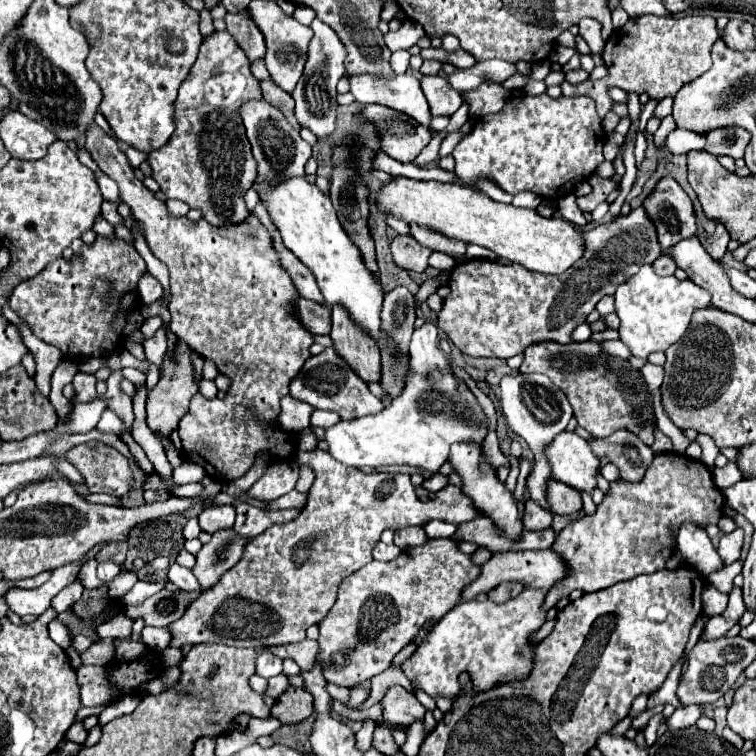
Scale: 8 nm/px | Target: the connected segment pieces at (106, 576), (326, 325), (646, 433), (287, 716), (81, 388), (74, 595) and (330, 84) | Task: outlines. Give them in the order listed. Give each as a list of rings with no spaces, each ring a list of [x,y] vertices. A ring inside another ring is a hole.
[[[101,562],[99,566],[97,566],[97,576],[99,576],[99,580],[103,582],[103,584],[107,584],[107,582],[111,582],[117,574],[119,574],[119,566],[117,564],[113,564],[113,562]]]
[[[305,298],[297,302],[299,318],[309,328],[311,334],[329,334],[331,332],[331,308],[327,304],[315,304]]]
[[[541,342],[541,344],[533,344],[529,348],[525,348],[523,352],[523,364],[519,366],[521,374],[529,374],[529,372],[541,372],[545,376],[551,378],[551,382],[561,388],[565,392],[565,396],[569,398],[569,404],[573,408],[573,416],[577,418],[577,424],[581,428],[585,428],[593,438],[607,438],[617,430],[629,430],[633,432],[641,442],[645,442],[647,446],[653,444],[655,440],[655,430],[657,430],[657,420],[655,420],[655,412],[653,412],[653,396],[641,376],[639,370],[633,370],[629,360],[617,358],[617,356],[609,356],[601,350],[601,342],[571,342],[571,344],[557,344],[557,342]]]
[[[287,688],[271,708],[271,716],[283,724],[295,724],[313,714],[313,696],[303,688]]]
[[[77,372],[73,378],[73,388],[75,388],[75,396],[73,396],[73,404],[85,404],[85,402],[93,402],[93,398],[97,398],[95,392],[95,376],[93,374],[83,374]]]
[[[75,580],[73,584],[65,586],[65,588],[51,600],[51,608],[53,608],[57,614],[61,614],[61,612],[69,610],[69,608],[81,598],[81,594],[83,594],[83,586],[81,586],[79,580]]]
[[[313,20],[311,28],[313,28],[315,34],[309,42],[309,52],[307,52],[309,58],[307,58],[303,76],[299,78],[291,96],[295,100],[295,116],[297,116],[299,124],[307,126],[317,138],[321,138],[321,136],[327,136],[335,130],[335,114],[337,114],[335,86],[337,86],[337,80],[345,74],[343,62],[345,62],[347,50],[341,44],[339,36],[325,22]]]

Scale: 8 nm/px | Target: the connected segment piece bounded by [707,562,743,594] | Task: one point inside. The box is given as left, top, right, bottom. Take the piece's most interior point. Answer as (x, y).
(722, 579)

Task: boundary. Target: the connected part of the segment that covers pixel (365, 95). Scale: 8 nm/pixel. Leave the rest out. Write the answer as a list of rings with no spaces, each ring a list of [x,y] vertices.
[[[365,74],[365,78],[351,76],[351,94],[361,104],[381,104],[397,112],[405,112],[421,124],[429,124],[431,114],[421,90],[421,84],[411,74],[401,76],[383,76],[383,74]]]

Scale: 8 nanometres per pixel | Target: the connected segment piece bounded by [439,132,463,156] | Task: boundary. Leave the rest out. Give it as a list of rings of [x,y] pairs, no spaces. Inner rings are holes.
[[[453,132],[453,134],[449,134],[443,142],[441,142],[441,148],[439,148],[439,156],[449,156],[451,152],[453,152],[453,148],[455,148],[455,144],[459,142],[459,138],[461,138],[463,134],[459,134],[459,132]]]

